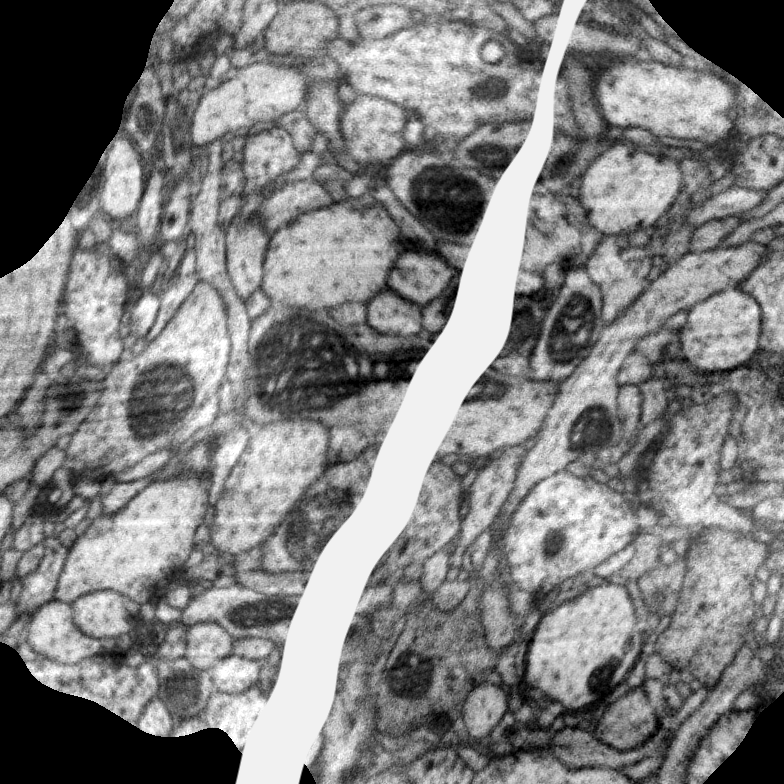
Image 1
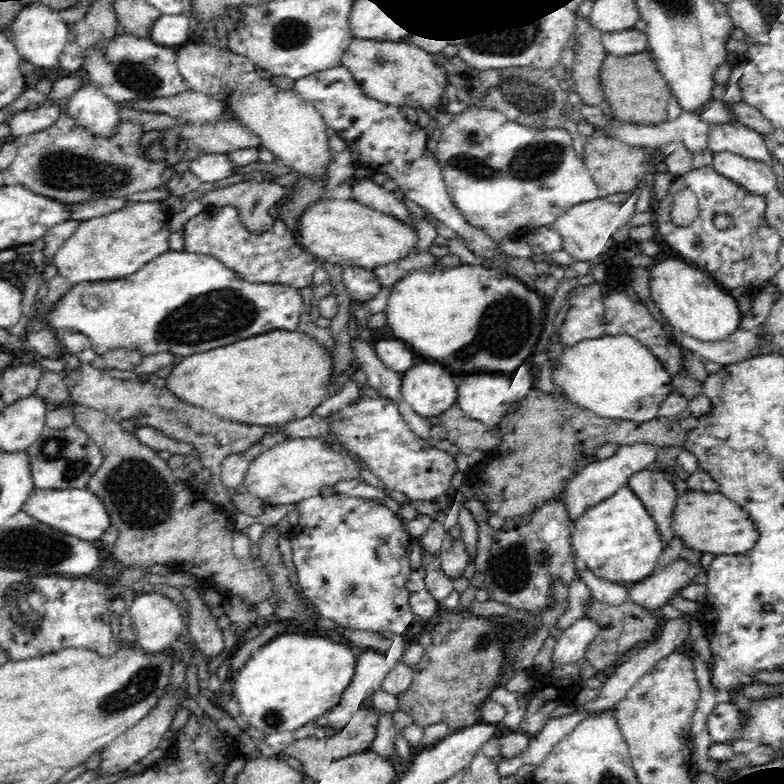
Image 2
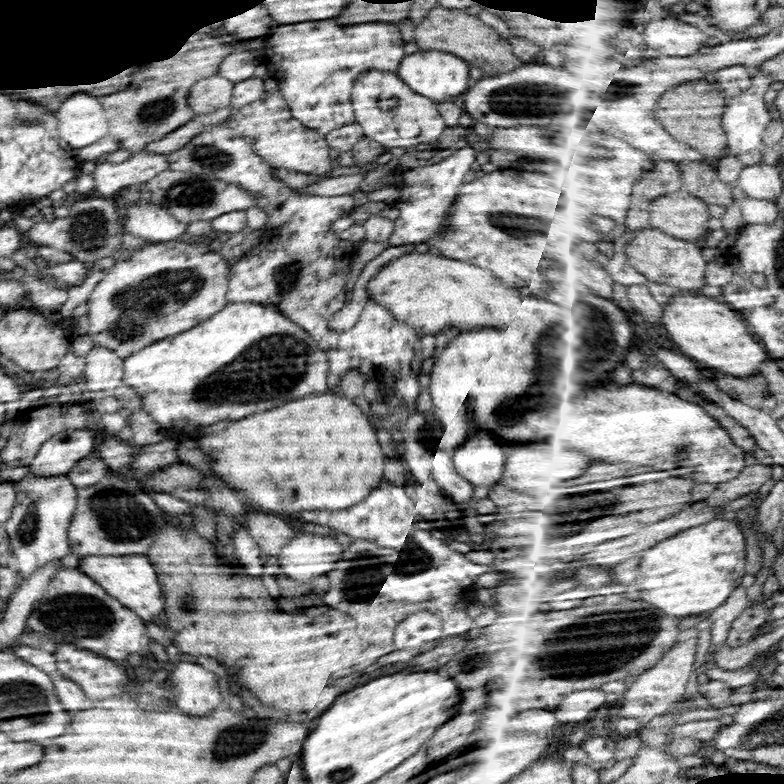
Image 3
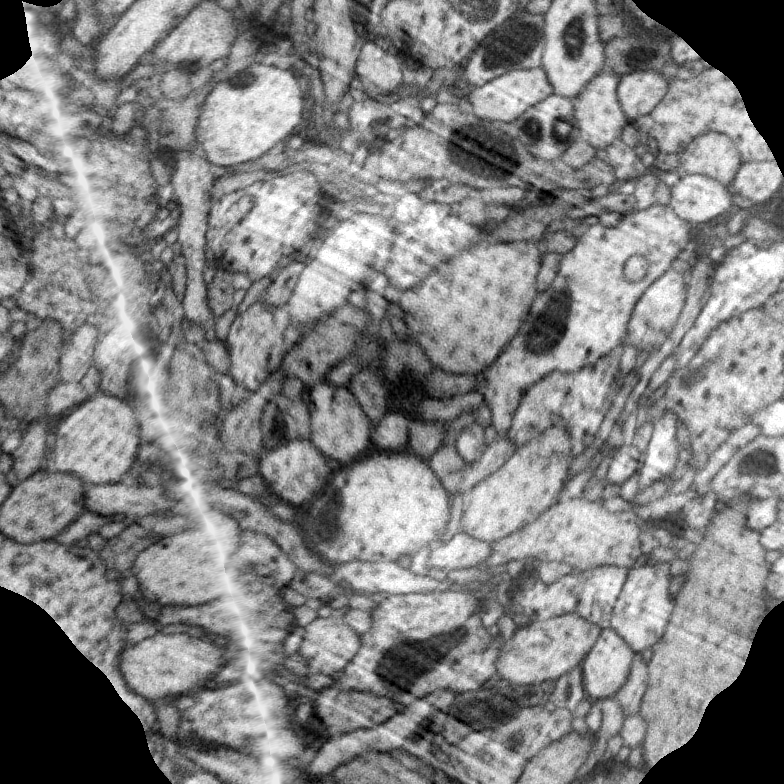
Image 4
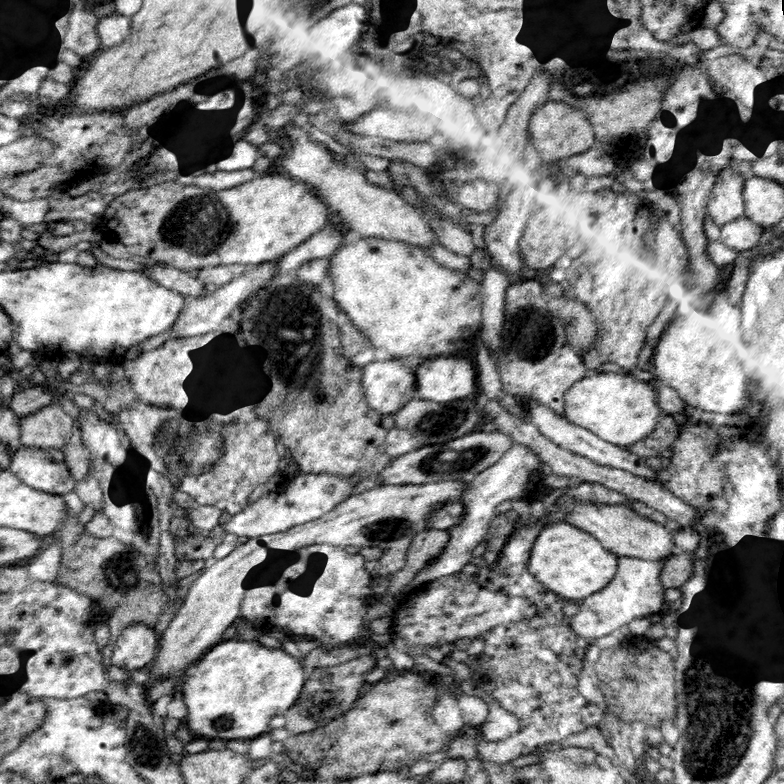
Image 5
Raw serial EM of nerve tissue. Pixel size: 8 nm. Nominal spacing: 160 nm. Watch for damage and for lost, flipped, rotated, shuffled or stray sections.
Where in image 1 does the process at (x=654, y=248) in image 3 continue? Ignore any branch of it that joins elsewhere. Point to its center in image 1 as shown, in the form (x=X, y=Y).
(x=371, y=127)

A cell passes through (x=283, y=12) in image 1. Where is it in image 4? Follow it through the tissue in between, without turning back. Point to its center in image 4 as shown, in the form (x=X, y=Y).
(x=340, y=711)

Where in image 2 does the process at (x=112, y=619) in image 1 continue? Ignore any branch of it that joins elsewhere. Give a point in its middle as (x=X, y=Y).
(x=0, y=303)

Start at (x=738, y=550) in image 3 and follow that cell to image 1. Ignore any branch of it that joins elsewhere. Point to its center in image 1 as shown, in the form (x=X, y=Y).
(x=721, y=333)

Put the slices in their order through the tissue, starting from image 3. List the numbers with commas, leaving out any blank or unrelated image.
3, 2, 4, 5, 1

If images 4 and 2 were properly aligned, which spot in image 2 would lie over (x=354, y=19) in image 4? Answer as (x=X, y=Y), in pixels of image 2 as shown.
(x=144, y=692)

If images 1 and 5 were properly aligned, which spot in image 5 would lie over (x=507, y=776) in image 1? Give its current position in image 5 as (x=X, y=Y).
(x=93, y=714)

